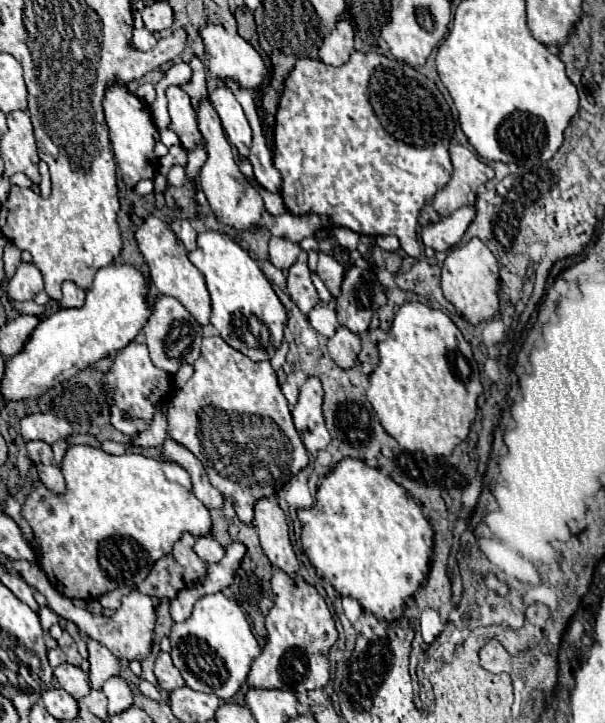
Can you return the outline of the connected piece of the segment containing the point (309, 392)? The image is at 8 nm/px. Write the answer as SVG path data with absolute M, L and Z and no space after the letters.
M309 376L307 382L301 386L299 402L293 408L293 422L299 432L311 430L317 424L323 424L321 404L323 404L321 380L317 376Z

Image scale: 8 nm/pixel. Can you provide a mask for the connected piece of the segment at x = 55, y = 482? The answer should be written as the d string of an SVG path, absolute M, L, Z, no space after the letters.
M41 464L41 466L37 466L37 474L39 474L41 482L43 482L53 494L57 494L57 496L65 494L65 478L63 478L61 470L59 470L55 464L49 464L49 466Z

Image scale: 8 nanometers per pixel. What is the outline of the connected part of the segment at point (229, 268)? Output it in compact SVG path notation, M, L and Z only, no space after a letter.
M211 230L199 232L197 250L189 252L189 260L205 276L213 304L211 324L217 328L219 336L253 362L271 360L283 342L287 310L273 292L259 264L237 242Z

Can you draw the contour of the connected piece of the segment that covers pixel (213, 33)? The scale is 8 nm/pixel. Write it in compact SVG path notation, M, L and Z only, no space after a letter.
M207 24L201 30L201 38L205 42L207 68L209 68L211 78L221 80L221 82L227 78L233 78L245 90L261 90L261 86L265 82L269 82L269 70L267 70L267 64L263 62L261 54L247 40L243 40L239 34L229 34L221 24L219 26Z

